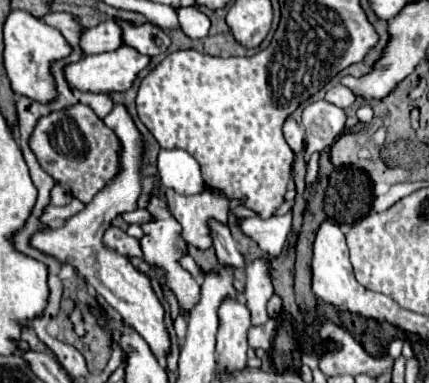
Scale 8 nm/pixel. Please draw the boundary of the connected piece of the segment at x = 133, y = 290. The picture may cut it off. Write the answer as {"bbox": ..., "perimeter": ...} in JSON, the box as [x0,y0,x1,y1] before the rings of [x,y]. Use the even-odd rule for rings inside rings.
{"bbox":[32,103,170,359],"perimeter":[[[116,103],[114,109],[104,117],[104,125],[110,127],[120,141],[120,173],[112,179],[112,183],[108,183],[102,191],[96,193],[96,197],[86,205],[84,211],[70,217],[64,227],[50,229],[50,233],[36,233],[32,237],[32,247],[36,247],[46,255],[58,257],[60,263],[68,263],[76,267],[76,271],[82,277],[86,277],[88,285],[92,285],[96,293],[104,297],[106,303],[112,305],[122,315],[122,321],[130,325],[148,343],[152,353],[164,359],[164,355],[170,349],[170,337],[164,327],[164,309],[158,297],[154,295],[148,277],[138,269],[134,269],[126,257],[118,255],[114,249],[102,243],[102,235],[108,229],[110,221],[118,213],[136,209],[140,197],[140,181],[142,181],[140,169],[144,161],[144,139],[138,127],[134,125],[128,109],[122,103]]]}

